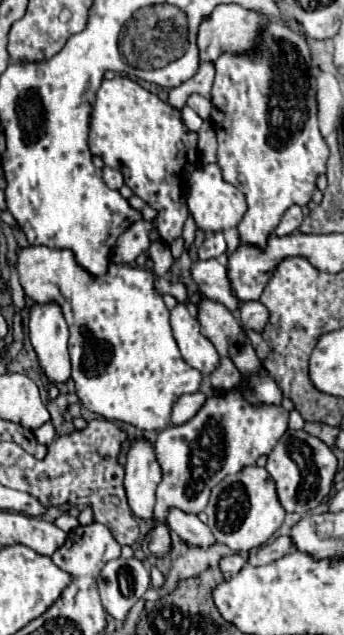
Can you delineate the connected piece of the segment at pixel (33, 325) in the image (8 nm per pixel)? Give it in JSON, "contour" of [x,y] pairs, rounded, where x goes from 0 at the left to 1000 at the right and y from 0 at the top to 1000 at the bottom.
{"contour":[[[160,476],[102,479],[84,494],[84,532],[108,557],[119,586],[148,605],[195,602],[206,570],[195,554],[201,520],[177,485]]]}

